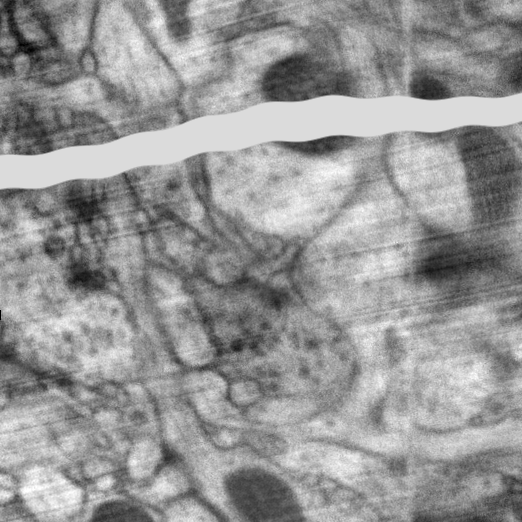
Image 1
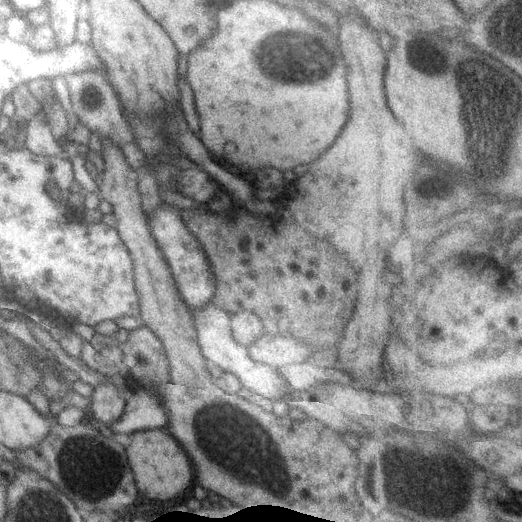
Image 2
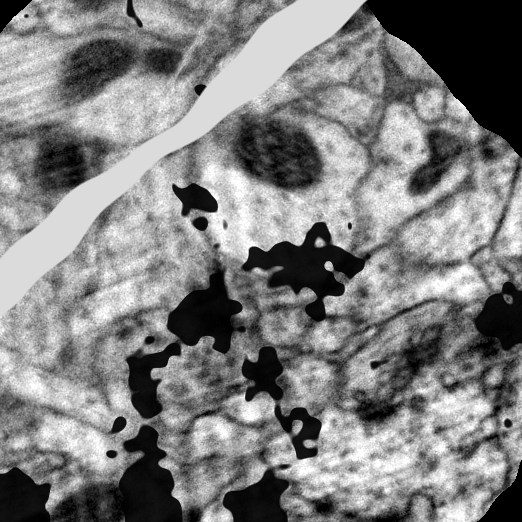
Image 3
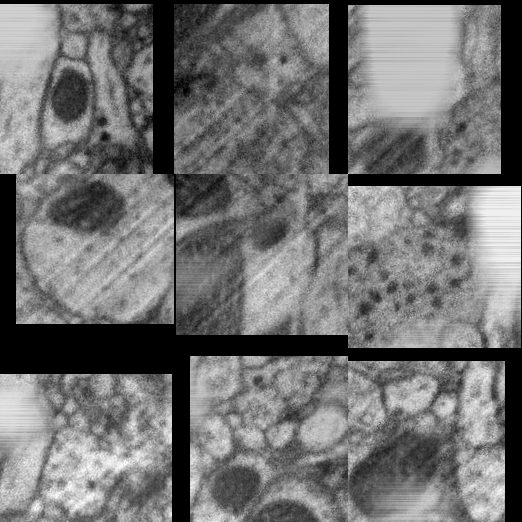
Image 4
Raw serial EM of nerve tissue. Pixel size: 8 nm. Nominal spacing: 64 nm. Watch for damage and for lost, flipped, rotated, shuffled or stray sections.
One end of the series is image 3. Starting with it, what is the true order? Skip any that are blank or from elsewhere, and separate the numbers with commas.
3, 1, 2, 4

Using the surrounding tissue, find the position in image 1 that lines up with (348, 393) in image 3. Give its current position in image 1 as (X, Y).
(121, 280)

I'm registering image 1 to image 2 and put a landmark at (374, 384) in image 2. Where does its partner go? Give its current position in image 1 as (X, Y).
(368, 445)

